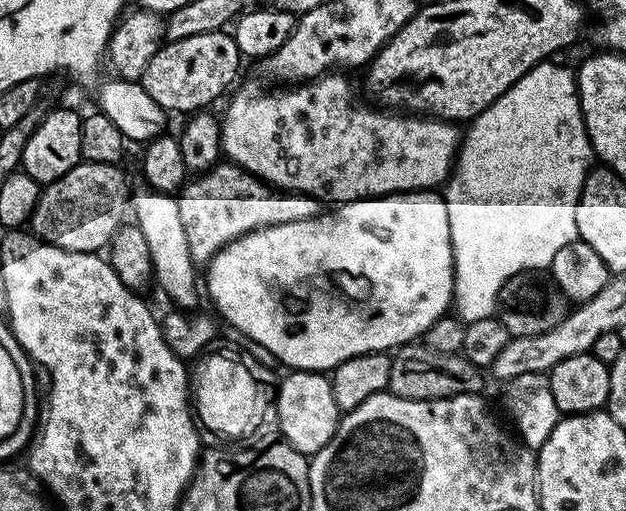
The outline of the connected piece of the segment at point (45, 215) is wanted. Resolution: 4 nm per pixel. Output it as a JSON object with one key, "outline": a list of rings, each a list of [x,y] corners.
{"outline":[[[80,161],[71,172],[59,176],[42,189],[33,209],[31,230],[42,242],[71,252],[94,253],[93,242],[107,244],[123,224],[131,202],[131,189],[125,183],[120,165]]]}

